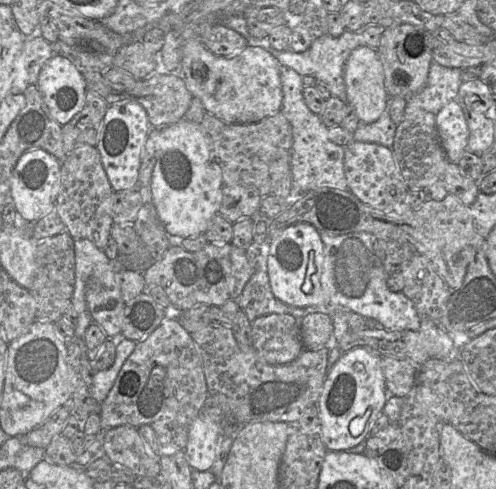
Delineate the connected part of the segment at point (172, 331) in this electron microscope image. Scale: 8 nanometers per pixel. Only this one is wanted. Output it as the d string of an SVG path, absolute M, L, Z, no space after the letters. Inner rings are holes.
M164 319L135 349L121 367L99 413L102 429L120 425L150 425L158 438L159 455L184 451L189 427L202 412L208 388L198 348L178 319Z

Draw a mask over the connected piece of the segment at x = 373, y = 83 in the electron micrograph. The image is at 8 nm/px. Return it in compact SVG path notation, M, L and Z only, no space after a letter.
M364 45L353 50L345 64L344 79L346 103L355 108L360 124L376 122L389 99L377 49Z

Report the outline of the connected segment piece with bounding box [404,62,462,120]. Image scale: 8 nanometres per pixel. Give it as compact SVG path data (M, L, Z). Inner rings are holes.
M433 62L425 87L406 99L404 119L410 120L422 112L436 116L444 106L457 100L462 84L461 73L462 70L459 68L448 68Z

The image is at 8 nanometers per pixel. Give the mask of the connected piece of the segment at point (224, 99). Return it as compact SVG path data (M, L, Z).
M201 40L182 44L179 74L193 97L199 98L206 113L227 124L256 123L281 112L283 91L281 64L267 50L246 46L232 57L217 56Z

